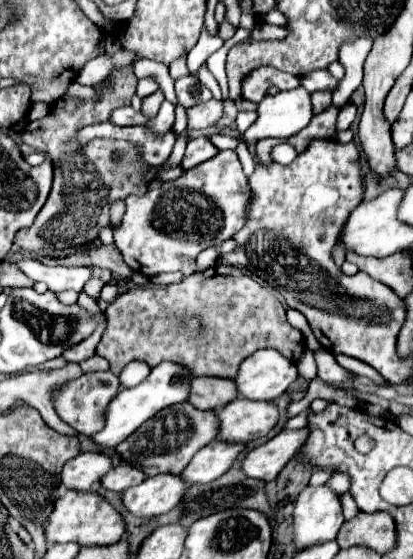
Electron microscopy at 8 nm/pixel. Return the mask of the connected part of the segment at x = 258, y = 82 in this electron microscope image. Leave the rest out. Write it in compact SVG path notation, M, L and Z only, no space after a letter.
M258 67L242 81L242 97L248 101L262 101L268 95L270 87L278 87L280 91L290 91L300 85L298 77L282 73L274 67Z

